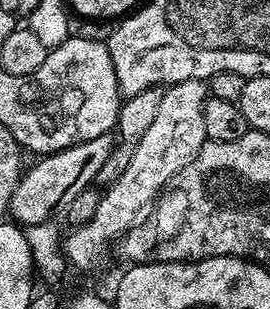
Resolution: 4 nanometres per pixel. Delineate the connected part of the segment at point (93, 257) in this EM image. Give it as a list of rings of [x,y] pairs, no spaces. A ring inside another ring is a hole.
[[[190,78],[166,87],[157,108],[157,116],[153,124],[149,124],[149,132],[145,132],[145,136],[141,136],[135,146],[129,168],[125,168],[125,172],[117,176],[115,183],[102,191],[103,199],[101,204],[97,204],[97,213],[93,220],[89,220],[89,224],[74,227],[67,243],[62,243],[66,261],[72,267],[75,265],[79,270],[95,270],[98,266],[105,265],[107,249],[110,246],[112,249],[113,244],[118,243],[136,225],[140,215],[174,183],[179,173],[201,152],[204,142],[207,141],[203,109],[208,97],[209,86],[202,78]]]

